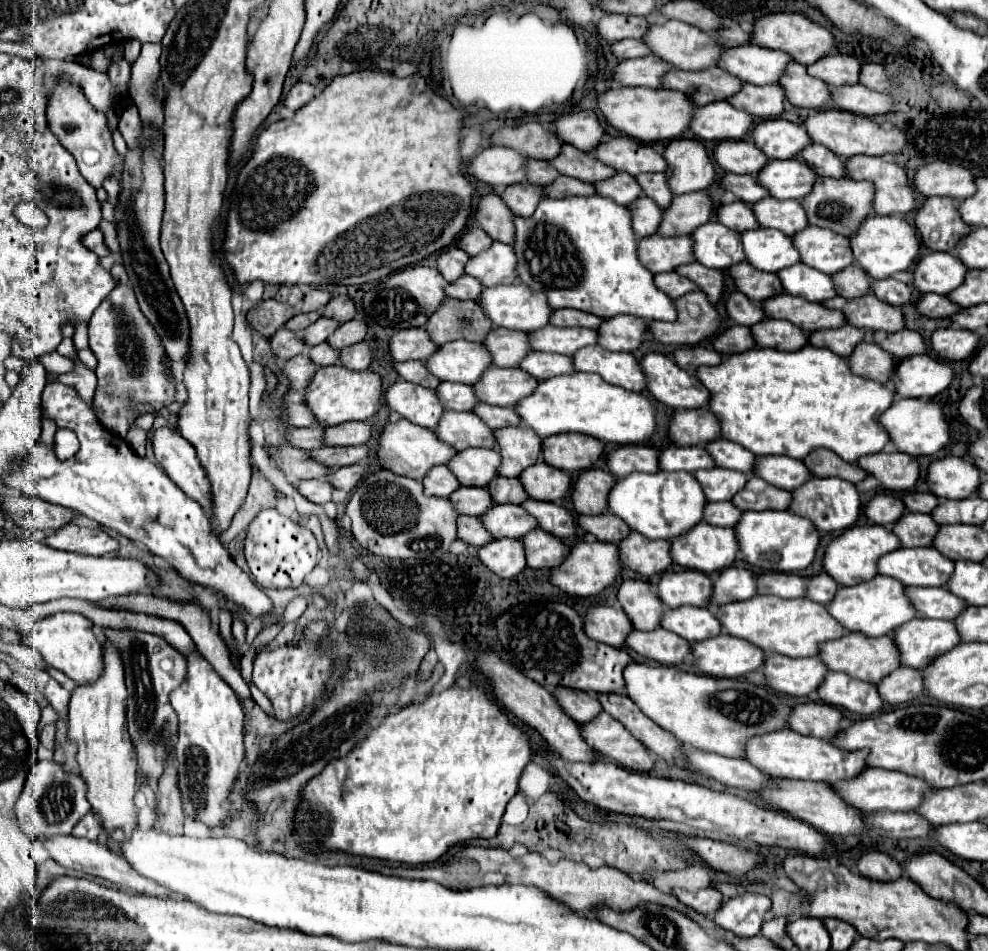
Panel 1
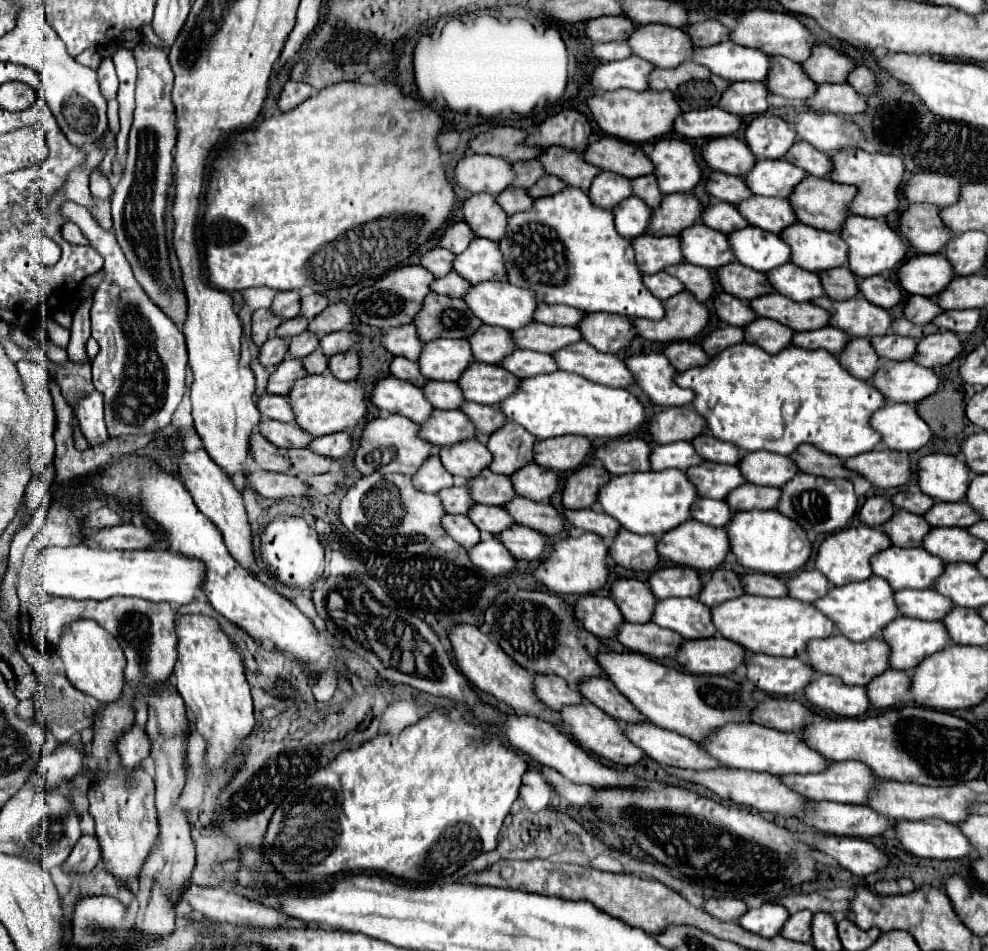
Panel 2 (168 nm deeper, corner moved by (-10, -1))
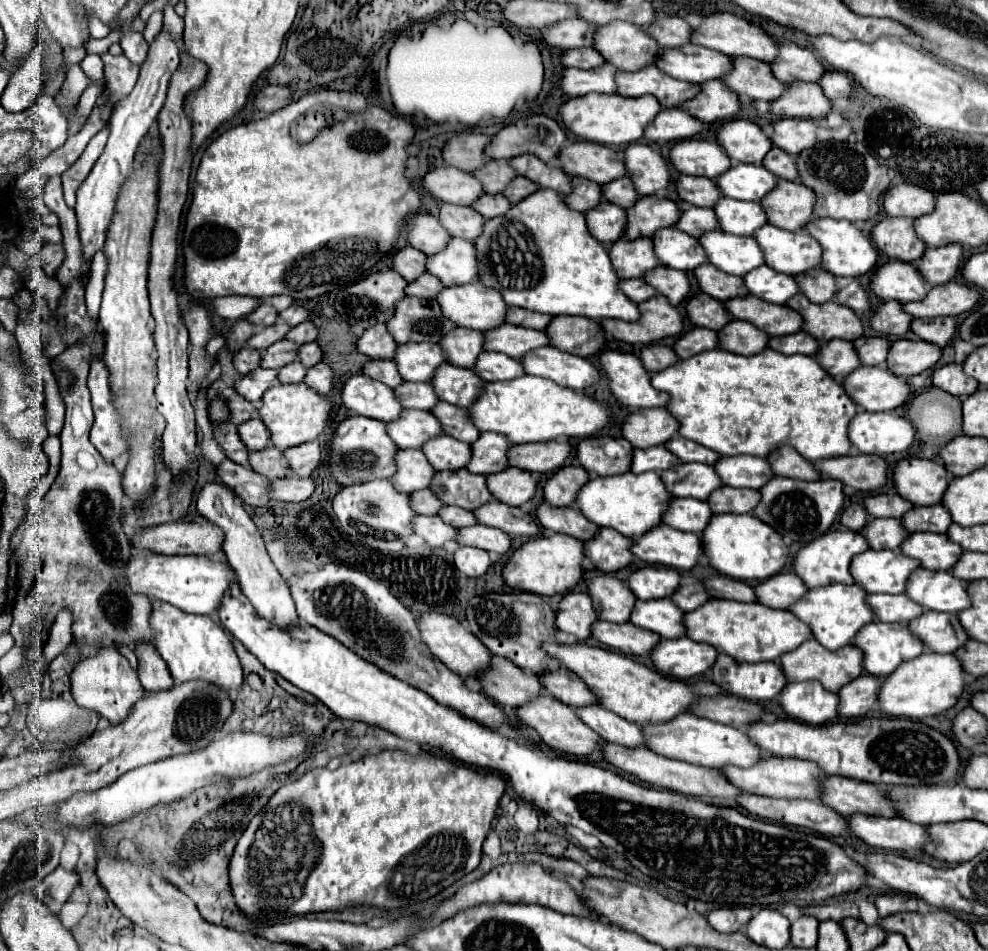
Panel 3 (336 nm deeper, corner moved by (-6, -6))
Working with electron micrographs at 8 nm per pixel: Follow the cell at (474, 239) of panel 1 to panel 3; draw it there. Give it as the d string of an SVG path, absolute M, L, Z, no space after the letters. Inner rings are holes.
M417 213L407 223L407 241L411 247L423 251L425 255L441 251L447 241L449 233L439 225L439 219L429 213Z

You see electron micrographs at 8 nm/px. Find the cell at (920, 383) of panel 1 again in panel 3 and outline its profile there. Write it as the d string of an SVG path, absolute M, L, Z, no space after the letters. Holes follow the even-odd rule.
M857 367L841 381L845 393L865 411L893 411L903 405L911 393L905 379L889 373L885 367Z

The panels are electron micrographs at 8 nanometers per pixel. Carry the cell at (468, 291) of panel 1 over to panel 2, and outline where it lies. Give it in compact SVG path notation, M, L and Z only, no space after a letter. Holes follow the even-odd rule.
M451 272L451 276L445 278L437 278L431 284L431 290L435 290L437 294L447 294L447 296L455 296L455 298L463 298L469 292L469 284L467 280L463 280L463 276L459 276L457 272Z

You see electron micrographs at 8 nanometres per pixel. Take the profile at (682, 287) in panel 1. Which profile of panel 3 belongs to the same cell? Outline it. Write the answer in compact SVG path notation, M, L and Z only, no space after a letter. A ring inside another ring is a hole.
M625 279L619 283L619 289L633 301L633 303L641 303L647 301L647 297L655 295L655 289L651 285L647 285L643 279Z

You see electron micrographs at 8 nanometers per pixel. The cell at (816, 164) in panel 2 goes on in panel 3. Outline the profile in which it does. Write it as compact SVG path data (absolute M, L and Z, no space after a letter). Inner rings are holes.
M773 147L771 153L767 153L767 157L763 157L763 167L767 171L775 173L775 177L781 177L781 179L787 179L787 181L797 181L795 159L779 147Z

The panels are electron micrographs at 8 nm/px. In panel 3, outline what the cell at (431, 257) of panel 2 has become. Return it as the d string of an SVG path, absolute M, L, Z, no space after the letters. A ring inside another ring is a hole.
M405 245L391 259L393 271L397 271L405 281L415 281L425 271L425 253Z

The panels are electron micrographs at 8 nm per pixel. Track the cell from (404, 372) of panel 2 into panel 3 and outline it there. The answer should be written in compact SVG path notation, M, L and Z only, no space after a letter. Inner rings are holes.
M369 359L367 365L363 365L363 375L371 377L371 379L377 379L381 383L385 383L387 387L397 387L399 383L403 383L397 367L393 361L389 359Z

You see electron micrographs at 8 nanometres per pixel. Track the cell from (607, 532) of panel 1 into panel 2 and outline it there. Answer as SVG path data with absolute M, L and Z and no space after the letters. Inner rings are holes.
M565 510L565 518L585 532L599 534L605 542L613 542L619 532L619 522L603 510Z

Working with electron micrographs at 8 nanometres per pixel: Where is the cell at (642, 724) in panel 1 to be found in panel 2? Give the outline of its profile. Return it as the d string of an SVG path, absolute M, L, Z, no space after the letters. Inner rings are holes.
M591 678L591 680L583 680L579 684L579 690L583 692L583 696L593 702L595 706L599 706L603 712L607 712L609 716L613 716L615 720L627 722L627 720L647 720L639 710L635 710L635 706L615 688L615 684L611 684L611 680L603 680L603 678Z

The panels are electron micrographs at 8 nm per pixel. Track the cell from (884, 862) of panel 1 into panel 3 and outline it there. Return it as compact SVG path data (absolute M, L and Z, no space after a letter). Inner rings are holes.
M879 895L875 899L875 905L879 909L879 917L889 917L903 911L917 911L917 899L913 897L901 897L901 895Z

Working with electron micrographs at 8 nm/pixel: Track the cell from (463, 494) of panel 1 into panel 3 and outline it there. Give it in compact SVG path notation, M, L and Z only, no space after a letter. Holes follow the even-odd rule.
M423 489L419 493L411 493L411 509L419 515L437 515L441 509L441 501L431 489Z

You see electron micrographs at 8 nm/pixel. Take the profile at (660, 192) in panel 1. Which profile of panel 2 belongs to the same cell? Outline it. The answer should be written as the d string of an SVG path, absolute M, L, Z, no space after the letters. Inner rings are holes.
M649 174L649 176L641 176L633 180L633 194L641 200L645 200L651 208L659 208L663 194L659 192L659 184L657 184L657 176Z

